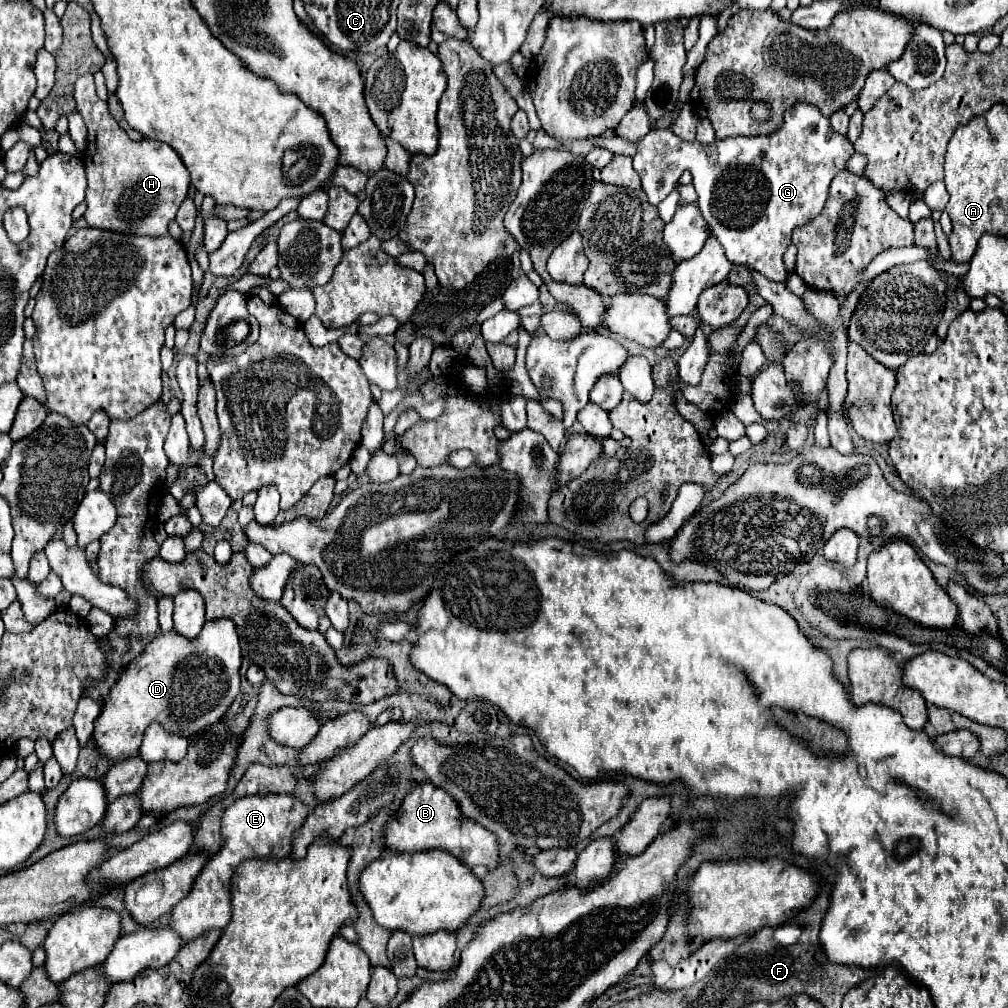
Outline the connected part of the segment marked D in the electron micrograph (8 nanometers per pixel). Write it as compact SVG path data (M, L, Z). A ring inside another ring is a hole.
M227 618L205 622L201 634L191 640L177 634L175 630L171 630L169 634L159 634L145 646L143 654L135 656L127 664L127 668L119 674L115 686L111 688L109 698L103 702L103 710L97 716L93 730L95 750L99 752L99 756L111 762L123 762L123 758L135 758L139 756L143 732L153 722L185 738L195 738L203 734L211 724L219 722L219 718L227 712L227 708L239 694L239 682L241 682L239 666L241 666L239 638L235 624L229 622Z

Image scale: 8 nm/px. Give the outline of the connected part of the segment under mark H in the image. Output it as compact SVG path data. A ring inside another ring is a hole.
M91 74L77 78L75 102L89 132L83 156L89 182L85 198L87 212L83 216L87 224L91 228L121 234L167 236L169 224L175 220L175 214L189 190L189 172L177 152L157 140L133 142L111 116L107 102L97 96Z

